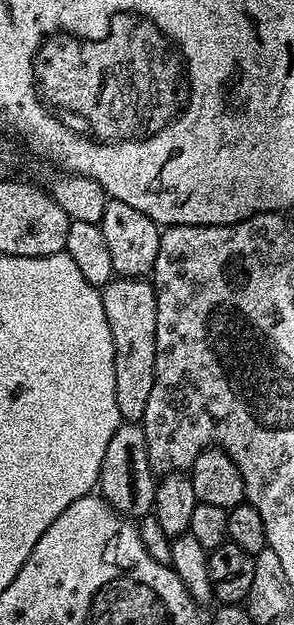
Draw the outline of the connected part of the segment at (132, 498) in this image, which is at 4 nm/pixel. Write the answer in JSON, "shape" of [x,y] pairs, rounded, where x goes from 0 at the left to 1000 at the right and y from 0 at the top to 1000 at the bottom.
{"shape":[[[422,674],[384,691],[371,717],[357,717],[357,736],[344,736],[344,755],[330,773],[333,789],[405,824],[435,832],[483,832],[524,818],[534,760],[514,749],[507,717],[493,710],[493,691],[473,675]]]}

